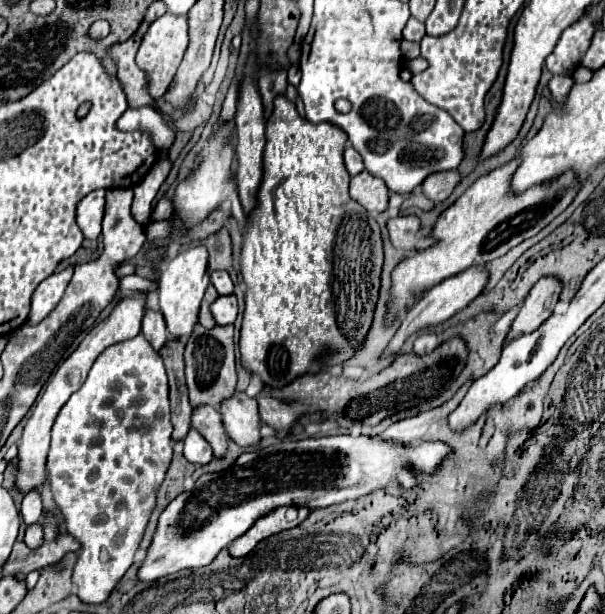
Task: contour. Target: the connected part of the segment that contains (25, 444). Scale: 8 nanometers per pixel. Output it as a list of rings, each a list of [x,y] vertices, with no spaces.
[[[136,291],[130,297],[124,297],[122,301],[116,303],[116,307],[112,309],[112,313],[102,319],[98,325],[94,325],[86,337],[80,341],[80,345],[76,347],[76,351],[58,367],[58,371],[50,377],[42,399],[36,403],[28,423],[24,425],[22,431],[22,439],[18,443],[18,475],[16,475],[16,487],[24,493],[28,493],[32,487],[42,487],[44,479],[46,479],[46,455],[48,455],[48,445],[50,445],[50,427],[58,415],[58,411],[62,409],[62,405],[70,399],[70,395],[74,391],[78,391],[78,387],[82,387],[82,383],[86,381],[86,375],[92,367],[92,363],[96,361],[96,357],[110,345],[124,341],[124,339],[132,339],[140,333],[140,321],[144,315],[144,303],[146,303],[148,293],[146,291]]]

